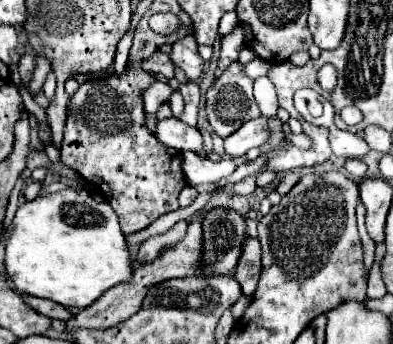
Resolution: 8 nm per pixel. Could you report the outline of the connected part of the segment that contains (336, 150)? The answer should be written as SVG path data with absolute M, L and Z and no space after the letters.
M336 127L330 129L330 147L332 147L332 153L342 159L364 157L370 151L370 147L366 145L366 141L360 135L340 131Z

